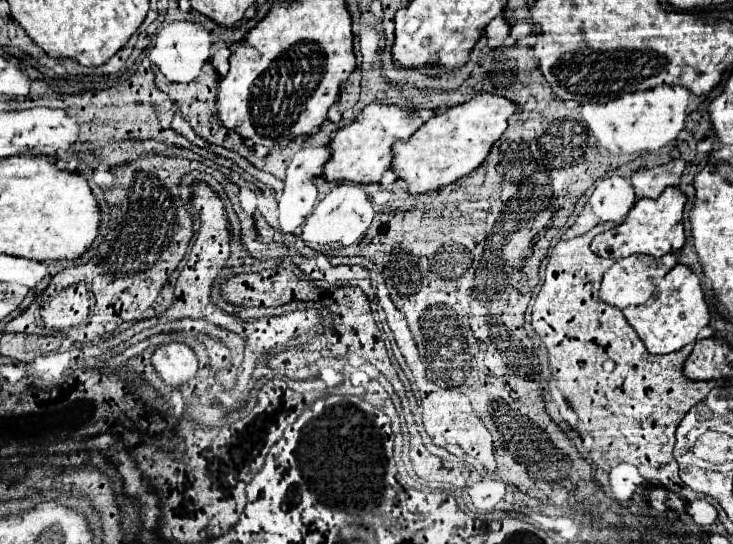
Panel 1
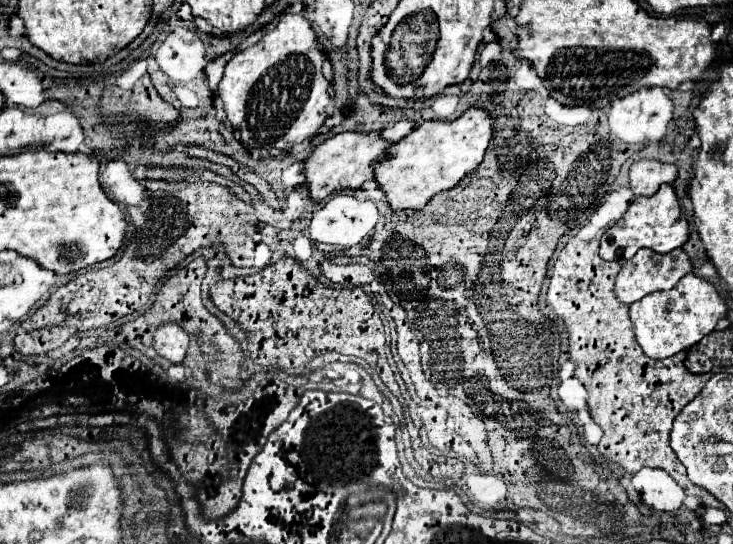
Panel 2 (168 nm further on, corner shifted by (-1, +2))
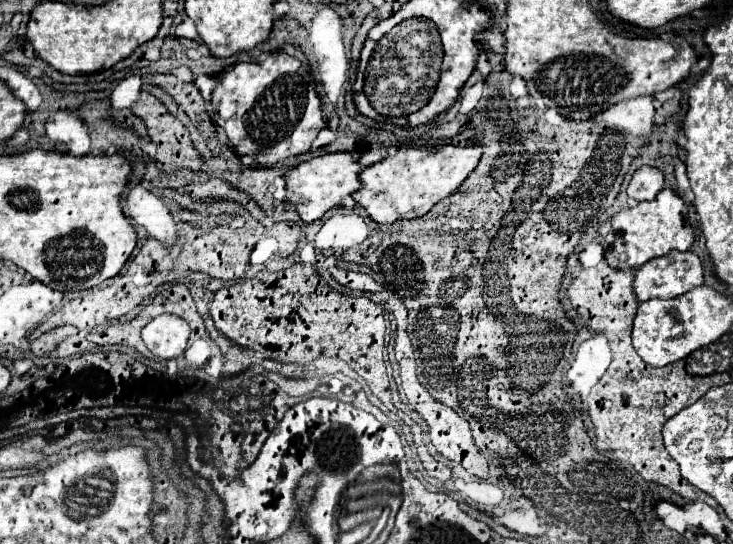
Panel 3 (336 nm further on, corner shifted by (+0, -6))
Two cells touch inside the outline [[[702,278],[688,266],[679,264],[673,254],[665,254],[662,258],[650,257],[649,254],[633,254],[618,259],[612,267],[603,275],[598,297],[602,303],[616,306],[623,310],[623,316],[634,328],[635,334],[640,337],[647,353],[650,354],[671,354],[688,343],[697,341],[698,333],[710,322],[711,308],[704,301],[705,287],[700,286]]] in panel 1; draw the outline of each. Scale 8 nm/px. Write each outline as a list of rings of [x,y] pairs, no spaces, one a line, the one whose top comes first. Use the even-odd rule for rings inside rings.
[[[674,253],[665,254],[662,258],[650,257],[649,254],[633,254],[618,259],[603,275],[598,297],[600,297],[602,303],[616,306],[623,311],[630,306],[644,304],[654,294],[665,274],[677,264],[679,264],[678,259],[674,256]]]
[[[677,264],[660,281],[649,300],[639,306],[625,308],[623,316],[640,337],[647,353],[671,354],[688,343],[697,341],[698,333],[710,322],[711,308],[704,301],[705,287],[700,286],[702,278],[684,264]]]

